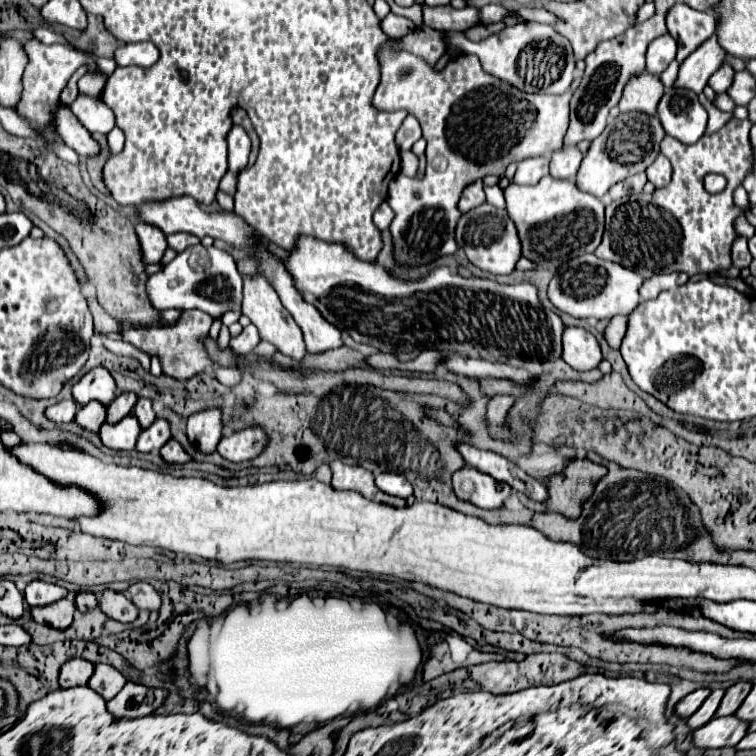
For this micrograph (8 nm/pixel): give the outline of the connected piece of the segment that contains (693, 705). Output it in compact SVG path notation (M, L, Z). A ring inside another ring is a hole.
M699 688L699 690L687 694L685 698L681 698L681 700L677 702L675 714L677 714L679 718L689 718L689 716L703 704L703 700L705 700L709 694L711 694L711 690L707 690L707 688Z

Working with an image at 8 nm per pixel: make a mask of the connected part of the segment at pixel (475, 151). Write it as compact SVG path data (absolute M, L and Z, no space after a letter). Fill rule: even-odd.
M383 52L381 68L383 68L383 76L373 96L373 106L379 110L411 112L419 120L423 128L423 138L427 140L425 176L409 178L399 173L389 184L389 196L387 196L387 204L395 212L395 218L389 226L389 232L393 238L393 258L397 264L405 268L415 268L415 266L431 264L439 260L441 256L449 256L457 250L457 244L453 240L455 222L459 220L457 202L467 184L487 174L499 176L515 160L523 160L529 156L545 156L563 148L563 138L569 128L571 92L565 92L561 96L521 92L519 88L487 74L481 68L477 56L471 56L471 54L457 56L449 60L449 64L441 72L435 72L429 64L425 64L421 58L413 54ZM397 64L407 64L409 66L407 74L397 74Z

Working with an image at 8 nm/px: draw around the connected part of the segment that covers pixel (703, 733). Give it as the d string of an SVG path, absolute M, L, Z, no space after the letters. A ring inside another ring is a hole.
M735 716L713 718L709 720L709 724L693 730L693 744L697 748L735 746L747 734L747 726L747 722L741 722Z

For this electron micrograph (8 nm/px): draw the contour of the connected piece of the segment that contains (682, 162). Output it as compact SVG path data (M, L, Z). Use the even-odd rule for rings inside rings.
M731 118L719 132L703 136L693 146L665 136L661 142L661 154L667 156L673 166L671 184L649 196L633 194L607 204L603 242L595 254L601 260L635 270L643 278L675 270L693 276L729 268L729 248L737 236L733 220L741 214L741 208L733 204L733 190L751 174L755 158L749 142L749 130L749 120ZM711 172L727 176L727 188L719 194L709 194L703 186L703 176Z

